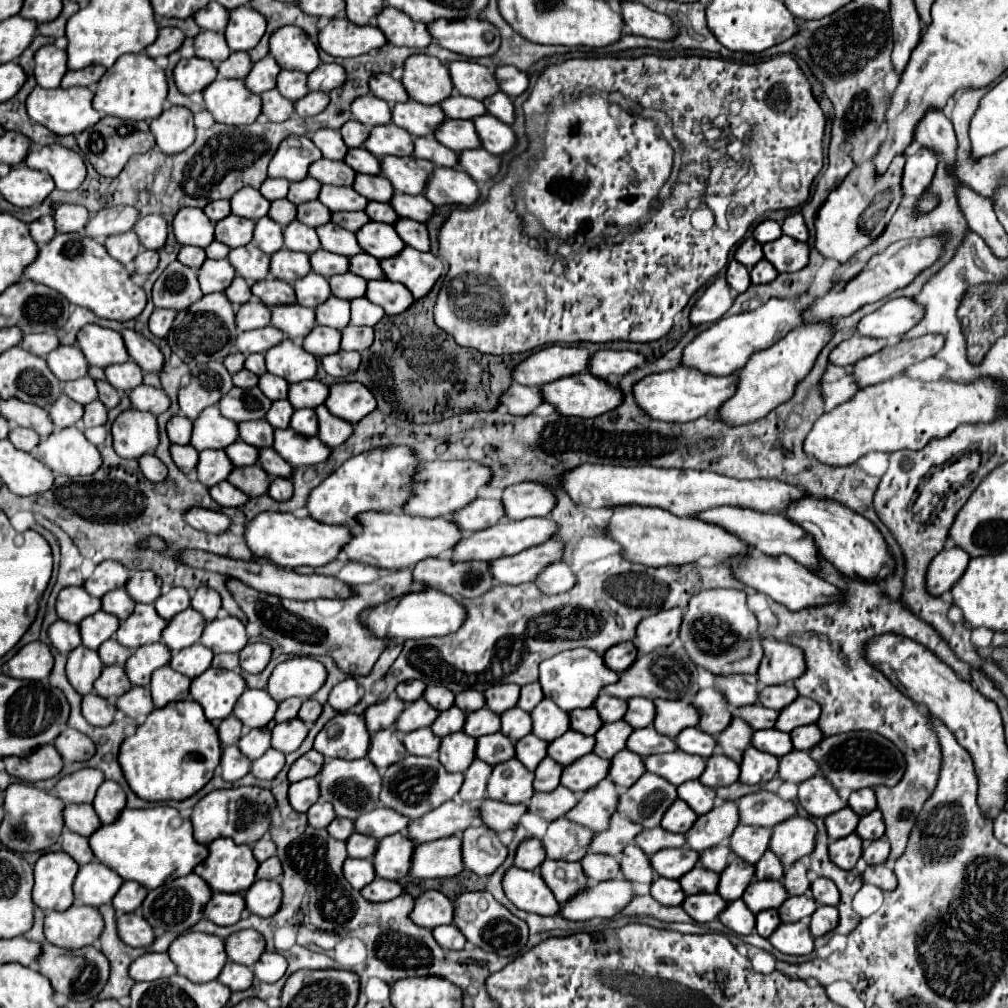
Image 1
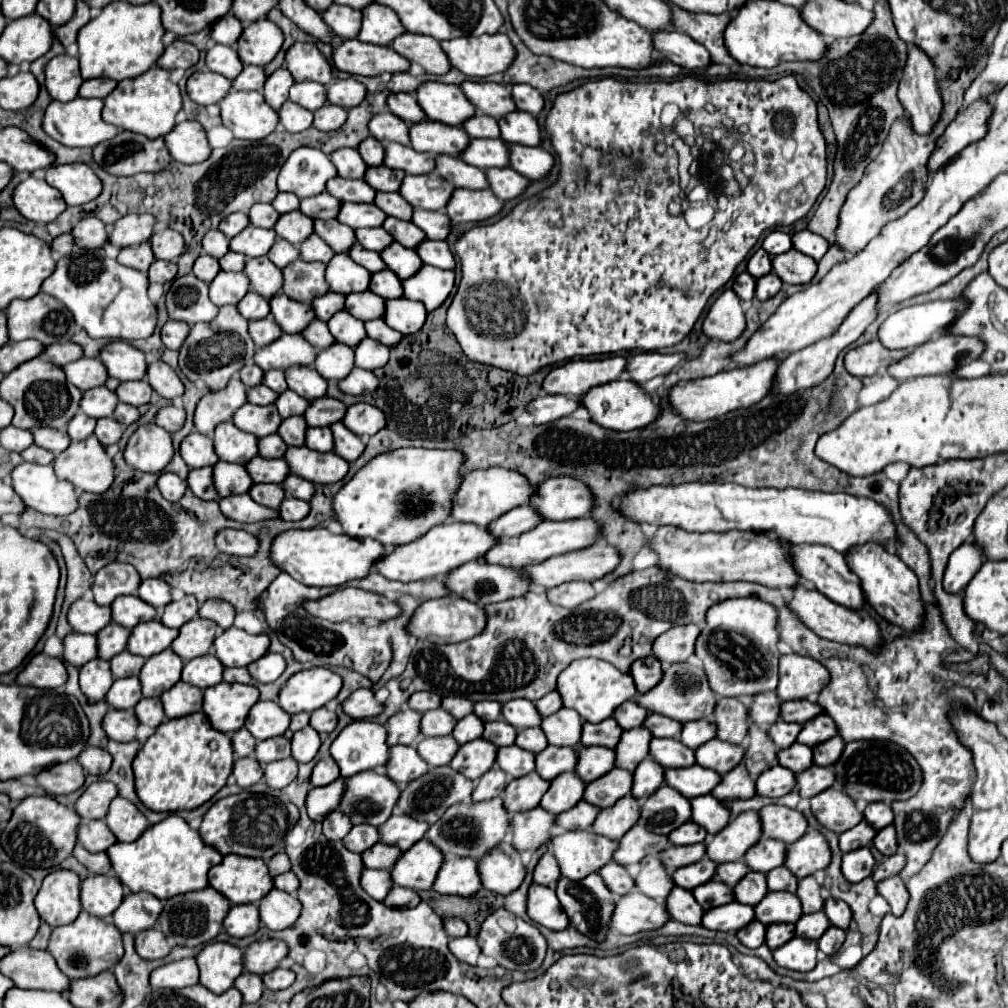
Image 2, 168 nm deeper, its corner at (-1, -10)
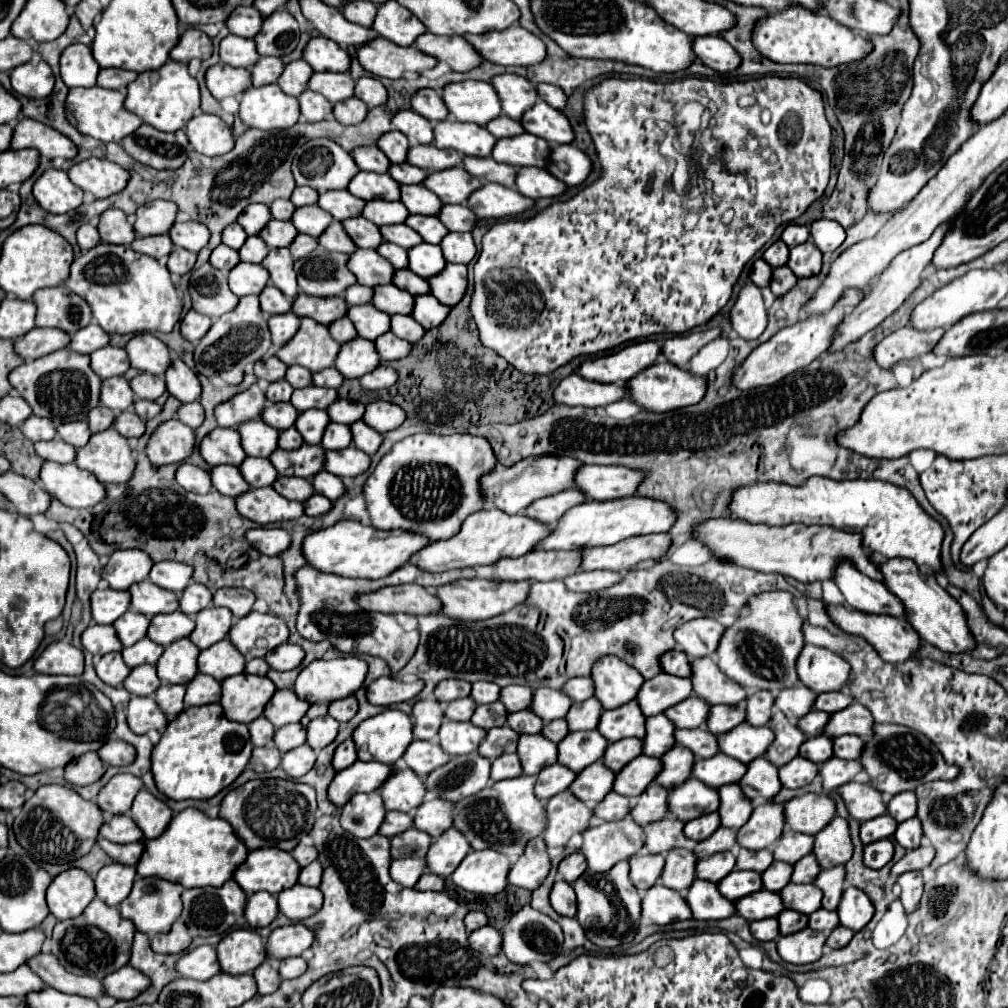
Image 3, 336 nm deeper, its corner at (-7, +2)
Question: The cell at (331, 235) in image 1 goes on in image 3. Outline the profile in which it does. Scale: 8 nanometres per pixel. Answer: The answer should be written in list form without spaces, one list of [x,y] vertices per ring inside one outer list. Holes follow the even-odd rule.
[[[388,242],[380,244],[378,254],[384,256],[386,260],[390,260],[392,266],[394,266],[396,270],[400,270],[400,268],[408,268],[408,256],[406,256],[408,252],[406,252],[404,248],[396,246],[396,244],[388,244]]]

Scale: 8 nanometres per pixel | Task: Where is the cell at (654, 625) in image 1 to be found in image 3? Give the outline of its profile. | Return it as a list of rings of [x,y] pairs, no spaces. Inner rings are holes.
[[[696,618],[682,624],[676,632],[676,644],[682,652],[692,658],[712,656],[720,644],[720,636],[724,636],[726,626],[712,618]]]

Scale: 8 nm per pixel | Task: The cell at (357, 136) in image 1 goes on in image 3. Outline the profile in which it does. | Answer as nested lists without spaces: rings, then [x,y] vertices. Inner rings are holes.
[[[392,130],[378,140],[378,148],[384,150],[384,154],[390,158],[392,164],[404,164],[410,148],[410,140],[402,132]]]

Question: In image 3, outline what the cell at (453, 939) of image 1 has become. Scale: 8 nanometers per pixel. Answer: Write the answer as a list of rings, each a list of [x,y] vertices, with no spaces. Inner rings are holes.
[[[492,926],[478,928],[470,934],[470,946],[480,954],[490,954],[490,956],[500,954],[500,940],[502,940],[500,932]]]

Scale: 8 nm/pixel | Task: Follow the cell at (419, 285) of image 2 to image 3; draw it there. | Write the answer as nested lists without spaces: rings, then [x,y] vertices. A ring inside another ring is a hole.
[[[448,264],[438,276],[430,278],[432,296],[444,306],[456,306],[468,290],[468,268],[464,264]]]

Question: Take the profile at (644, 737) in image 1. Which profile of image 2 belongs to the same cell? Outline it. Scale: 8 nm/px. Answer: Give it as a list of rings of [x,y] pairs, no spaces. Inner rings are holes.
[[[652,738],[650,758],[664,768],[686,768],[696,762],[694,750],[686,748],[676,738]]]

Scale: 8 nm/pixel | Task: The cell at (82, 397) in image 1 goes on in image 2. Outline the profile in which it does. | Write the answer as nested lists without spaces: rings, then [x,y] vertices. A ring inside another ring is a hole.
[[[98,386],[98,388],[92,388],[92,390],[84,392],[80,410],[88,416],[104,418],[104,416],[112,416],[116,404],[118,404],[116,394],[110,392],[106,386]]]

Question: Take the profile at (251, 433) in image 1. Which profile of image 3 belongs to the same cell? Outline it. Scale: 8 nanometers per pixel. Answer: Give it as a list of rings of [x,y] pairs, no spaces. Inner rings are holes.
[[[288,428],[288,430],[280,432],[280,442],[278,444],[280,444],[282,450],[296,450],[304,444],[304,440],[302,440],[302,436],[296,428]]]

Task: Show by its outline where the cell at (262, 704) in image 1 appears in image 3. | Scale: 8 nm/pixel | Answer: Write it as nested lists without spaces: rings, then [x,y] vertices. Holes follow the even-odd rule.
[[[278,690],[266,704],[264,716],[274,724],[274,728],[282,728],[284,724],[300,722],[308,708],[310,704],[306,700],[300,700],[294,690]]]

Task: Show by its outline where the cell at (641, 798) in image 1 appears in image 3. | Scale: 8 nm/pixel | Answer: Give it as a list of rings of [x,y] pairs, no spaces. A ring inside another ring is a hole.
[[[690,778],[682,786],[672,788],[668,804],[670,814],[678,816],[682,822],[690,822],[708,812],[716,812],[720,806],[720,796],[716,788],[710,788],[704,782]]]

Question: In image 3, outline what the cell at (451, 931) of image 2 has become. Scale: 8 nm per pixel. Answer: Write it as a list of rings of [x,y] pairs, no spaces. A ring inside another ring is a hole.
[[[468,912],[468,916],[466,916],[466,928],[468,928],[468,932],[474,932],[476,928],[482,928],[482,926],[486,926],[488,924],[488,918],[486,918],[486,914],[484,912]]]

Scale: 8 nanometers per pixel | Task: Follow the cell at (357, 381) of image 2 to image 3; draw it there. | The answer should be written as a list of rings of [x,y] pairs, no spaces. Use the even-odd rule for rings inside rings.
[[[380,364],[374,372],[366,374],[360,378],[360,384],[364,390],[382,390],[382,388],[390,388],[392,384],[396,384],[396,370],[390,366]]]

